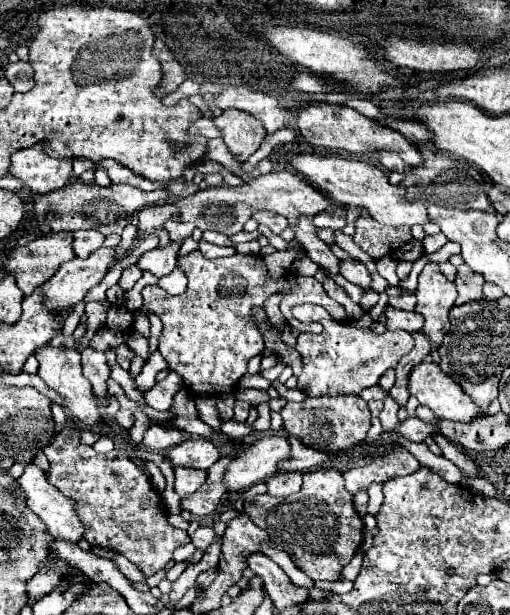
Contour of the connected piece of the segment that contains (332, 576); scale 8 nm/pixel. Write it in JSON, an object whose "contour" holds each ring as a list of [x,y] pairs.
{"contour":[[[334,469],[304,473],[302,489],[292,497],[274,499],[264,493],[246,499],[244,511],[270,535],[272,543],[294,551],[296,567],[302,569],[312,581],[338,581],[344,565],[350,563],[362,543],[362,519],[354,509],[352,495],[344,487],[342,473]]]}

